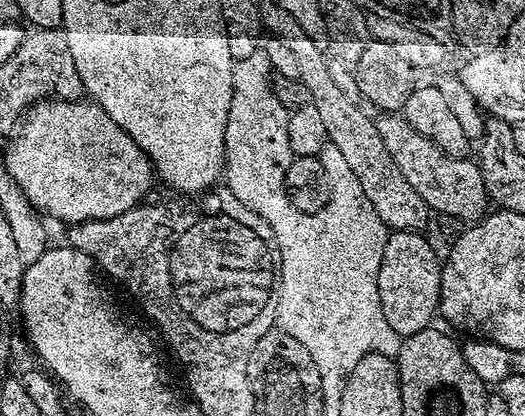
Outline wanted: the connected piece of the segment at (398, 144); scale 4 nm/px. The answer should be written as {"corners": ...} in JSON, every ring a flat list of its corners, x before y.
{"corners":[[381,114,376,117,379,138,383,138,383,146,391,158,395,158,395,166,403,173,403,178,411,182,415,194,427,202,427,206,437,214,451,214,462,222,476,222,486,215,491,208,489,191,481,177,480,163,472,159,455,160,447,155,435,142,423,138,408,124,401,114]]}

